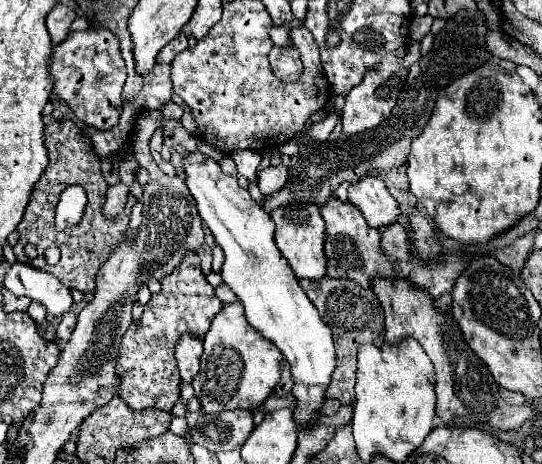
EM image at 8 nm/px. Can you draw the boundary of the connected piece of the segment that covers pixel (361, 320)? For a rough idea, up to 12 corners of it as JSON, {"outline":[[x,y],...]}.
{"outline":[[349,278],[301,280],[333,330],[327,398],[355,400],[357,348],[383,344],[383,308]]}

